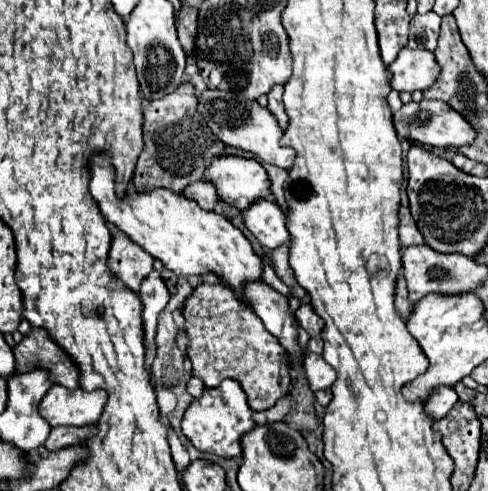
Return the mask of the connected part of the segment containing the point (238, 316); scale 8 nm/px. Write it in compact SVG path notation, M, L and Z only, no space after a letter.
M201 282L187 298L183 316L193 376L201 378L207 388L217 388L225 378L235 378L245 390L251 410L267 410L289 394L291 364L287 350L281 346L279 338L263 326L251 306L239 300L229 286Z

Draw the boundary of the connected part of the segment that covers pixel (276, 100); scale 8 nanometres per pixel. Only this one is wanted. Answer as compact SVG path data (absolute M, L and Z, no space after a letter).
M281 84L279 86L273 86L273 90L269 92L269 104L267 104L267 108L271 110L271 114L275 114L275 118L281 124L281 128L285 130L287 124L289 124L289 116L285 112L285 106L281 102L281 96L283 96L283 86Z

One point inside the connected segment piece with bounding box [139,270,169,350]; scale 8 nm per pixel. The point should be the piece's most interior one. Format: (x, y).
(154, 295)

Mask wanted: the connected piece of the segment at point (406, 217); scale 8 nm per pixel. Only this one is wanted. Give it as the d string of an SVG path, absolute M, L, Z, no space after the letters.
M399 206L399 240L403 246L413 246L413 244L423 244L423 236L415 226L415 220L409 212L407 206Z

